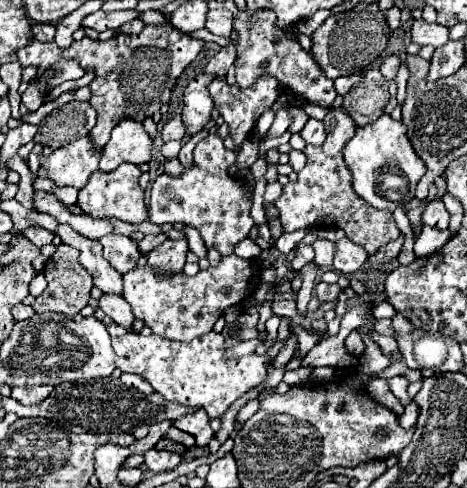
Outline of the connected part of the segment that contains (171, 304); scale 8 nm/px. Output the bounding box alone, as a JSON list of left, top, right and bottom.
[124,255,260,341]

